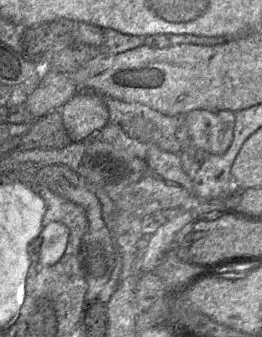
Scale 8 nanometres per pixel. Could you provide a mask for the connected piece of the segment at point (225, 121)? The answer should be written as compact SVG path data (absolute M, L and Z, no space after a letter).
M192 110L185 115L185 125L198 148L209 154L222 155L228 150L234 137L235 113L230 110Z

